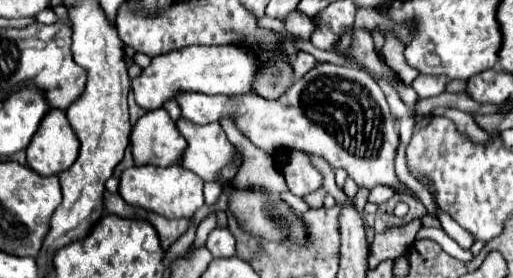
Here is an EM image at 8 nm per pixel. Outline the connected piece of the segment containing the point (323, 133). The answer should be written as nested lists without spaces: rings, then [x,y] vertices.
[[[316,64],[310,72],[306,72],[296,84],[278,100],[264,100],[256,94],[240,94],[240,96],[204,96],[196,92],[180,94],[176,98],[180,104],[182,116],[190,118],[196,124],[210,124],[220,120],[224,114],[230,114],[240,128],[244,136],[250,138],[258,148],[266,150],[268,154],[276,152],[280,146],[282,148],[298,148],[310,154],[316,154],[324,158],[332,168],[342,168],[348,172],[348,176],[366,190],[372,190],[378,184],[390,186],[396,194],[412,194],[418,198],[416,192],[408,190],[396,176],[394,172],[394,158],[396,150],[400,144],[400,136],[396,132],[396,122],[394,116],[390,114],[390,106],[386,102],[384,92],[380,86],[368,76],[366,72],[342,68],[342,66],[332,66],[332,64]]]

